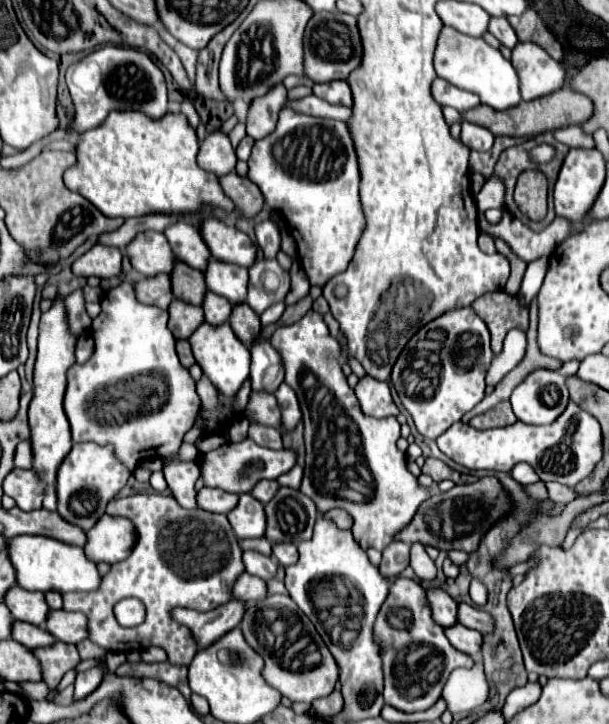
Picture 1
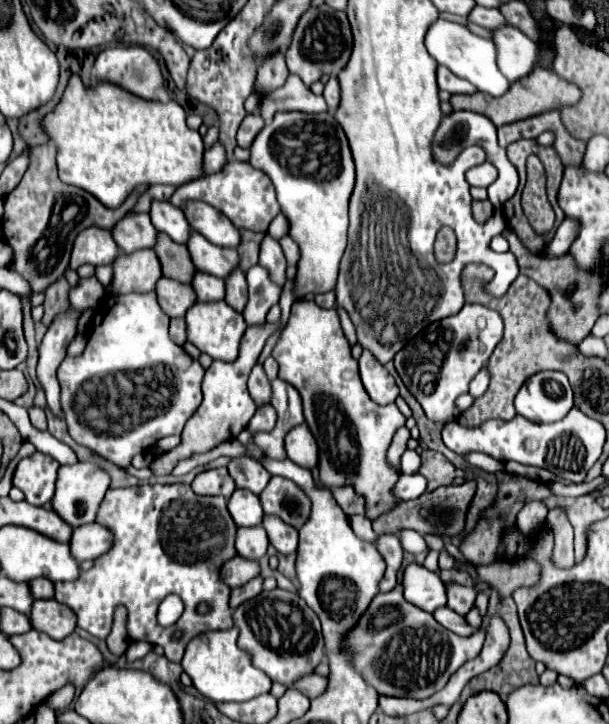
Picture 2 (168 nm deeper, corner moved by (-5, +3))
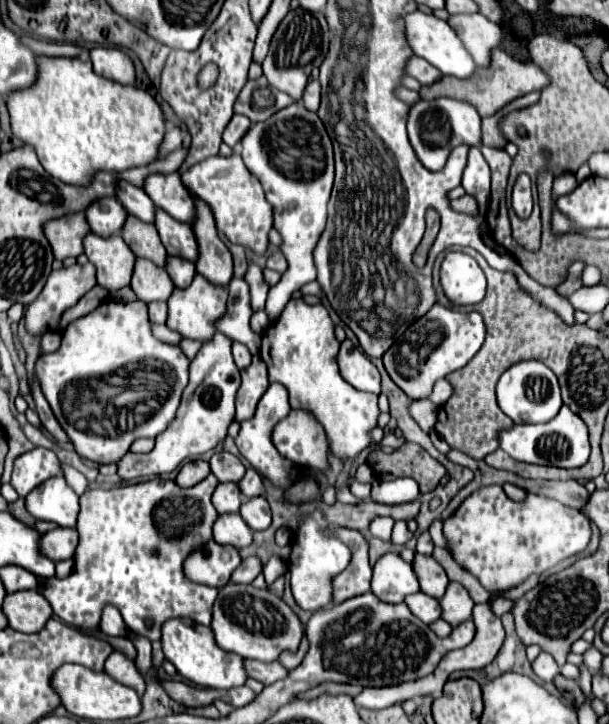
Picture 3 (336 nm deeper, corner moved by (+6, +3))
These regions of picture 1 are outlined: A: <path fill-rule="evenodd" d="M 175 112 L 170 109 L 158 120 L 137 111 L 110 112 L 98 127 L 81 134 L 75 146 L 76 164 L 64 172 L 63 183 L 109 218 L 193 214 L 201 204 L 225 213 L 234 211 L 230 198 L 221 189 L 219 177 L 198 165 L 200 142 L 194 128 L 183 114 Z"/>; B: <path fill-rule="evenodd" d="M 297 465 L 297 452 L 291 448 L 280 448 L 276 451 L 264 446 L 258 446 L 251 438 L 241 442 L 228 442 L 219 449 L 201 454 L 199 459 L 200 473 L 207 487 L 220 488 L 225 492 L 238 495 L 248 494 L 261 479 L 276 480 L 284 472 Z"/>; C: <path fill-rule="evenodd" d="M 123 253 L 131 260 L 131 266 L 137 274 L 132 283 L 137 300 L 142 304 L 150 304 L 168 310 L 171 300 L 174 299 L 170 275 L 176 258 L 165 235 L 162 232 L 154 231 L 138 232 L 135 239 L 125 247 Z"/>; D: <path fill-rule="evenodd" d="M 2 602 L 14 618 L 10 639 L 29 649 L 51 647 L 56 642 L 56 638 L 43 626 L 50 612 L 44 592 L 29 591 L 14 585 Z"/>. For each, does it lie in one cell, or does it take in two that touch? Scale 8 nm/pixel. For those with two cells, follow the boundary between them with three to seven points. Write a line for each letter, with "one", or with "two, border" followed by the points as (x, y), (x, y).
A: one
B: one
C: two, border (169, 275), (162, 272), (152, 276), (137, 276)
D: two, border (14, 620), (19, 619), (33, 623), (36, 626), (42, 626)

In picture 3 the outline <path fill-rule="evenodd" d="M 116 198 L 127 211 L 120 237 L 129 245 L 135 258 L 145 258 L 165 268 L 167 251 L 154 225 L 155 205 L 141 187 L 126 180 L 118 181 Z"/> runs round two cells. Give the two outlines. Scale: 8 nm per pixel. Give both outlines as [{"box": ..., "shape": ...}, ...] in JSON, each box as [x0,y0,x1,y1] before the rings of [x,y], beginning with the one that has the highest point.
[{"box":[116,180,155,223],"shape":[[[126,180],[118,181],[116,198],[123,205],[127,214],[138,217],[144,223],[154,223],[155,205],[141,187],[137,187]]]},{"box":[120,214,168,268],"shape":[[[127,214],[120,237],[129,245],[135,258],[149,259],[153,264],[165,268],[168,254],[154,223],[144,223],[138,217]]]}]

